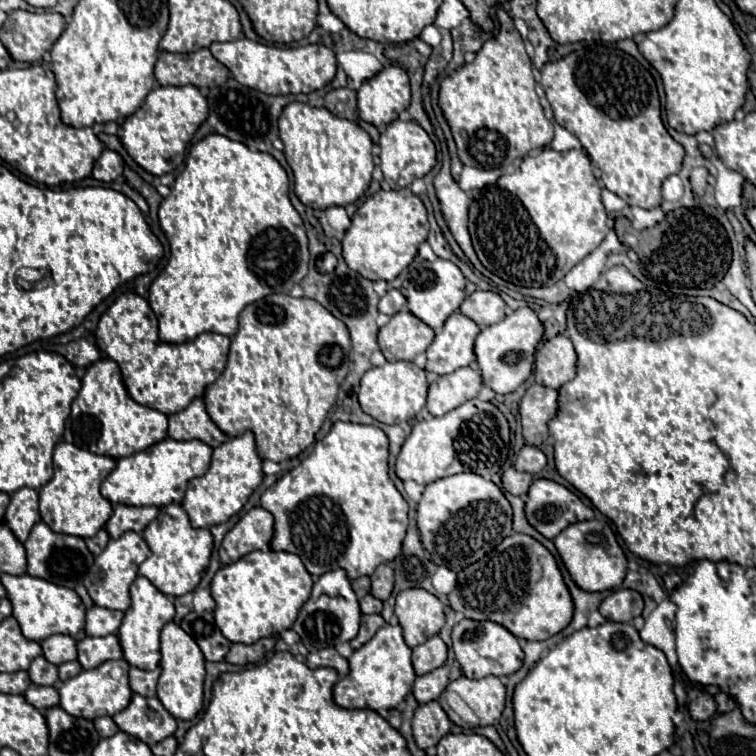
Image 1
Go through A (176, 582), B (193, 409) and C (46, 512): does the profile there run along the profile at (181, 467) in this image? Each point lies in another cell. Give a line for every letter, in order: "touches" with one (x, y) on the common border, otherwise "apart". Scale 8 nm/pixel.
A: touches (170, 503)
B: touches (191, 439)
C: touches (102, 482)

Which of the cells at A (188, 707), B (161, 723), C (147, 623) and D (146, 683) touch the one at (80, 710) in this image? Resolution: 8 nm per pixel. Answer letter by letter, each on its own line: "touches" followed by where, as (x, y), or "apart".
A: apart
B: touches (125, 706)
C: touches (126, 661)
D: touches (128, 681)

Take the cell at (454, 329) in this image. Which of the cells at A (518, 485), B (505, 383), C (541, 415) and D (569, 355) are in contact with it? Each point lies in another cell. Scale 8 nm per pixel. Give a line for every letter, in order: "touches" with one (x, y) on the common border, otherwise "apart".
A: apart
B: touches (473, 347)
C: apart
D: apart

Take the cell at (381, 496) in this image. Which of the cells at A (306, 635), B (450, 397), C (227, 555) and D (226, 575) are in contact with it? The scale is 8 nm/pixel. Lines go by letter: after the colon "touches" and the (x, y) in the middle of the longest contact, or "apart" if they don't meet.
A: touches (333, 569)
B: apart
C: touches (273, 523)
D: touches (298, 557)

